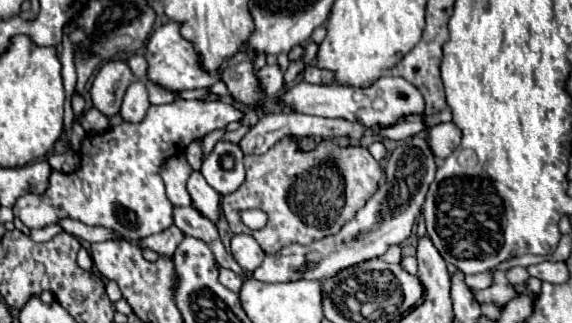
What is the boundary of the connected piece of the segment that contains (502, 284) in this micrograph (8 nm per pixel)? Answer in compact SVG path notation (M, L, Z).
M502 271L494 273L494 283L488 289L484 289L484 291L472 291L472 293L478 299L478 303L490 303L490 301L494 301L500 307L504 307L510 299L514 299L518 295L514 291L514 287L508 283L508 279L506 279L506 275Z

